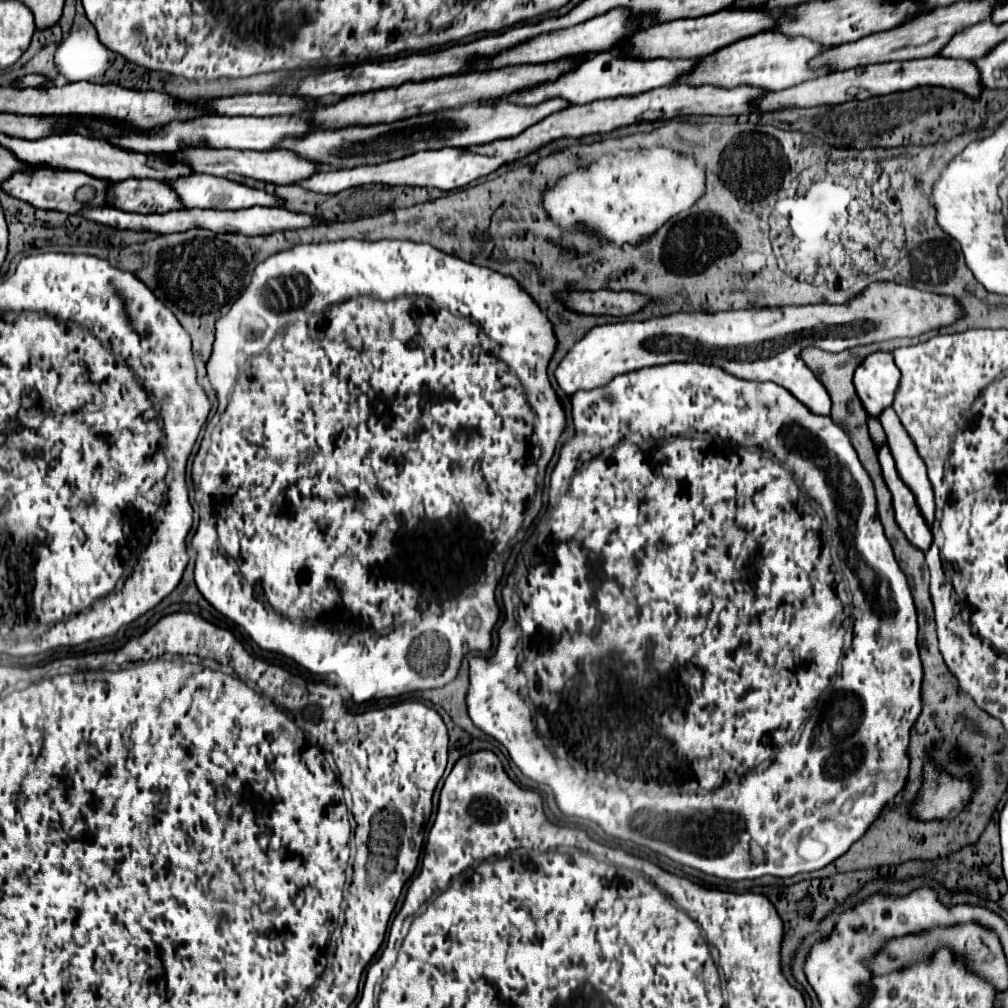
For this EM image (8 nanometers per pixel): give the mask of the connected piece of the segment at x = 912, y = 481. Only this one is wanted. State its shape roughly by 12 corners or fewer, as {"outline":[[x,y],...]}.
{"outline":[[887,408],[881,426],[899,476],[911,488],[927,524],[933,490],[927,468],[897,414]]}

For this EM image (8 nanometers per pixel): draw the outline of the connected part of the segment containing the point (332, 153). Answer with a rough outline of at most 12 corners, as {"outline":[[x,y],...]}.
{"outline":[[461,106],[315,130],[275,150],[329,170],[511,138],[563,110]]}

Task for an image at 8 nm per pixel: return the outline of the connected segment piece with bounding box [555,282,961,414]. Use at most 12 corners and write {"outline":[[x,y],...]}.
{"outline":[[873,282],[845,306],[693,312],[591,328],[565,394],[669,362],[831,400],[801,362],[955,322],[955,298]]}

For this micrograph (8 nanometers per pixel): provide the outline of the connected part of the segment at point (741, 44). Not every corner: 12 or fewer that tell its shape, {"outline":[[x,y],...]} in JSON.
{"outline":[[759,32],[703,58],[685,84],[785,90],[831,74],[807,36]]}

